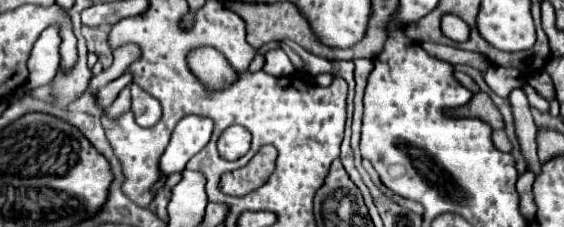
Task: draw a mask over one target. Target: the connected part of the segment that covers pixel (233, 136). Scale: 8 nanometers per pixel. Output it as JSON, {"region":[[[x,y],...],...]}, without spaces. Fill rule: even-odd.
{"region":[[[231,126],[219,136],[219,154],[225,160],[241,158],[251,144],[251,134],[243,126]]]}

